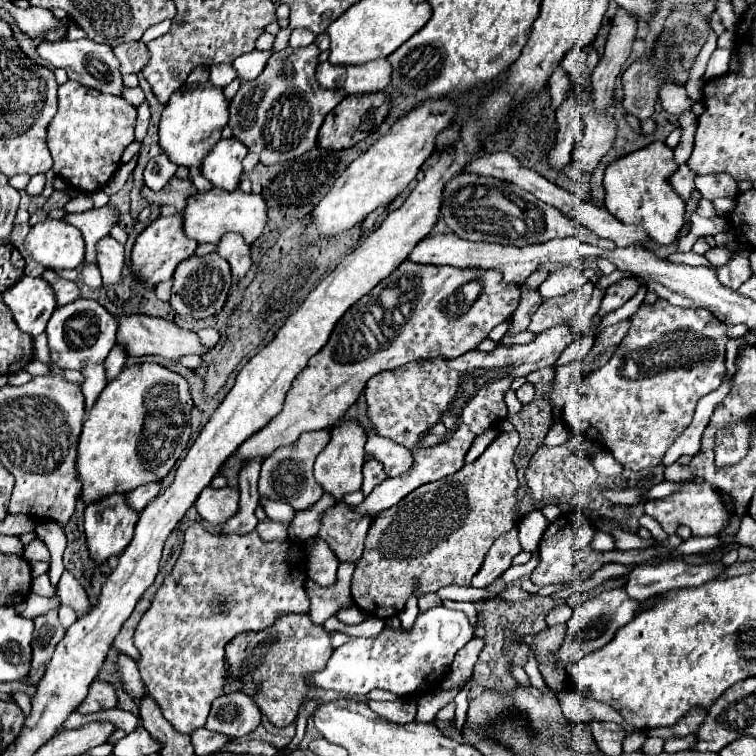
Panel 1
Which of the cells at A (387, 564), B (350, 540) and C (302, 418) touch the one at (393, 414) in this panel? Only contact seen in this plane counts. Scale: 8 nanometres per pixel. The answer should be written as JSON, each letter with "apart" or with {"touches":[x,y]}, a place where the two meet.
{"A":{"touches":[419,486]},"B":{"touches":[360,513]},"C":{"touches":[415,361]}}

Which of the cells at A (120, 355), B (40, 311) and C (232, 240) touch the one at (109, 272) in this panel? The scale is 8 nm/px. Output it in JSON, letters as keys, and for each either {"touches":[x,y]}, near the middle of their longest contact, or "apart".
{"A":"apart","B":"apart","C":"apart"}

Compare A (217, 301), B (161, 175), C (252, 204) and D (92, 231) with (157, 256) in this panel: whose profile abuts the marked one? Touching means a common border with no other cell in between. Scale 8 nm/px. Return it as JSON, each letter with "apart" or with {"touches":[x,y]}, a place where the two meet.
{"A":{"touches":[181,263]},"B":"apart","C":{"touches":[185,231]},"D":"apart"}

